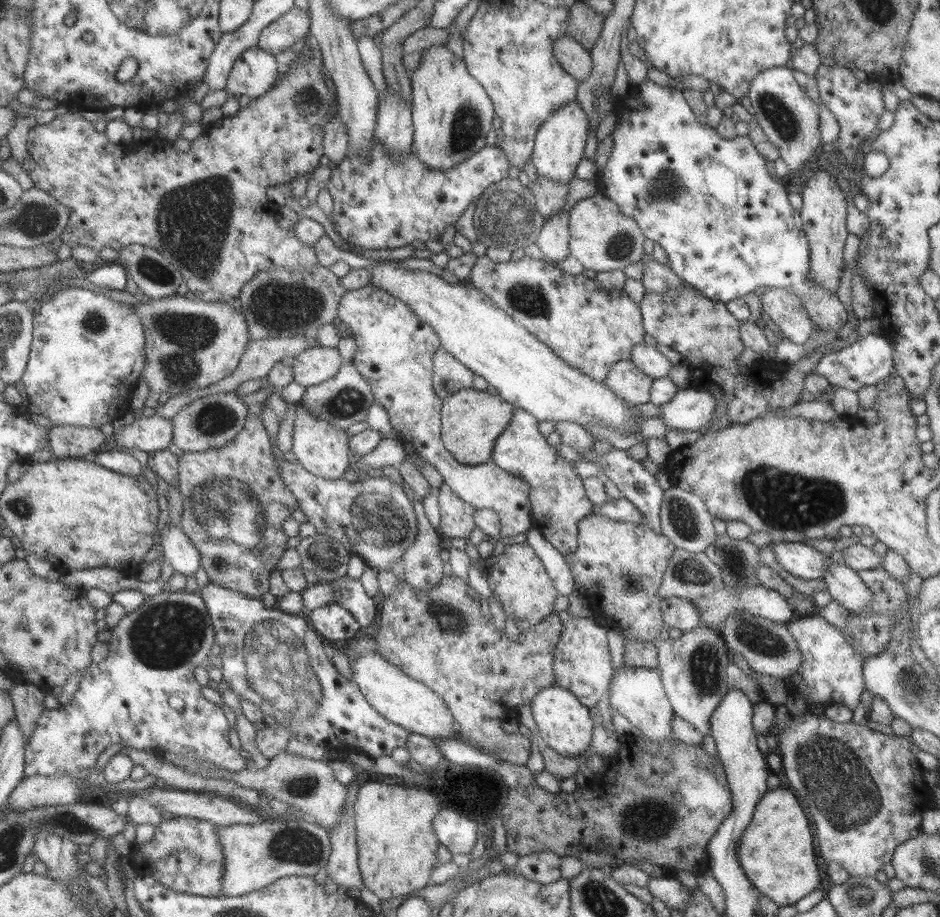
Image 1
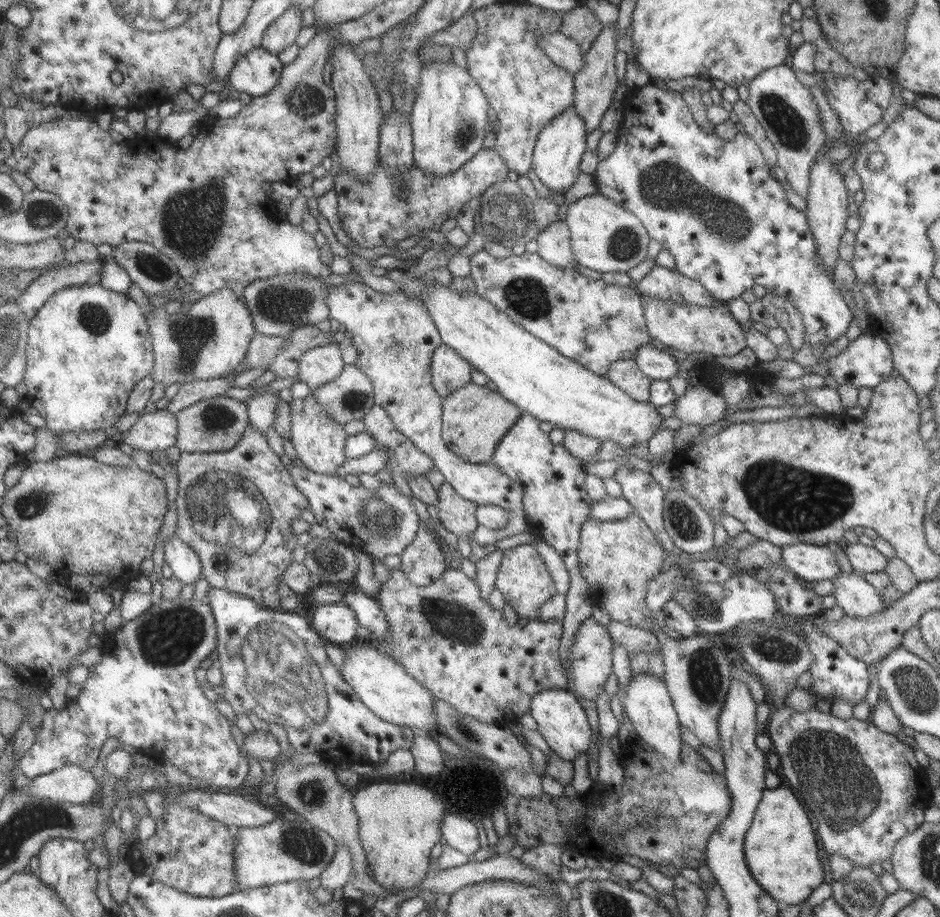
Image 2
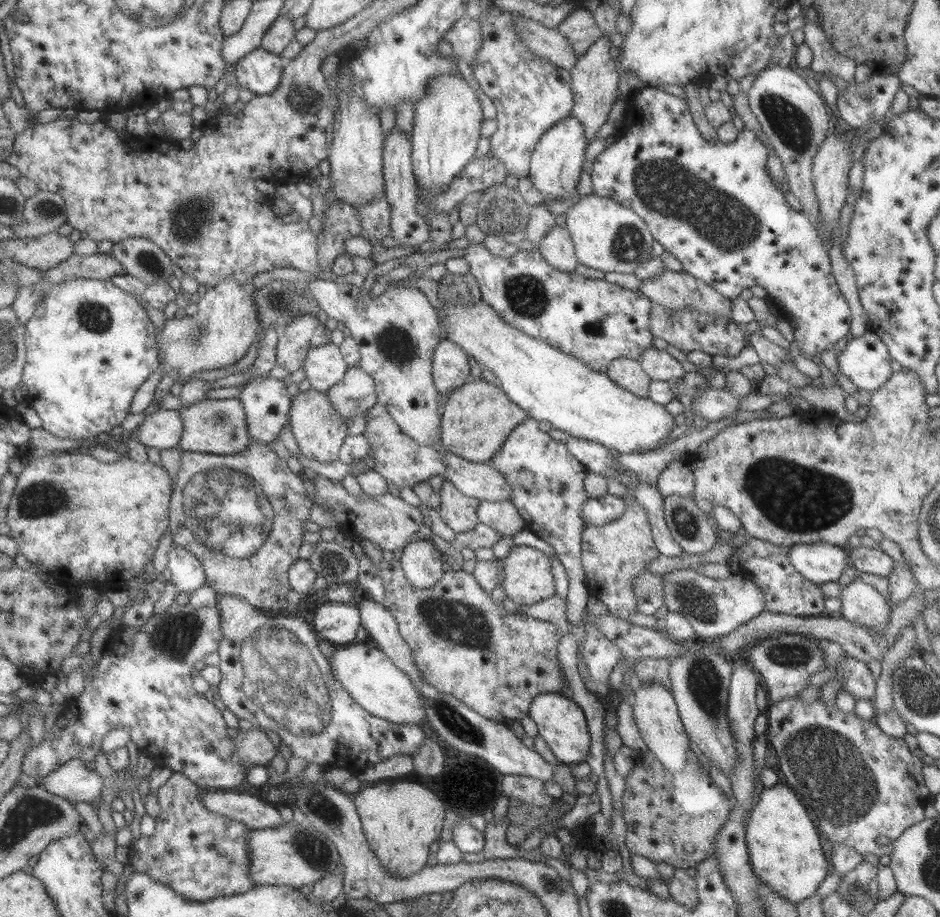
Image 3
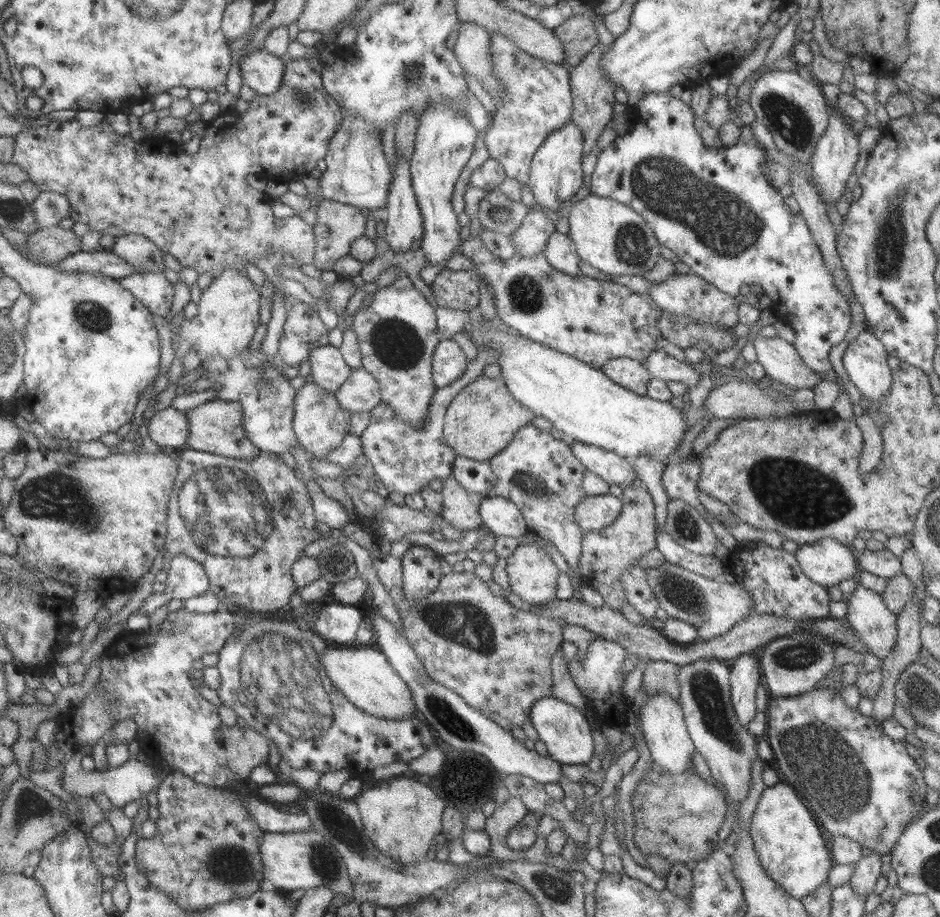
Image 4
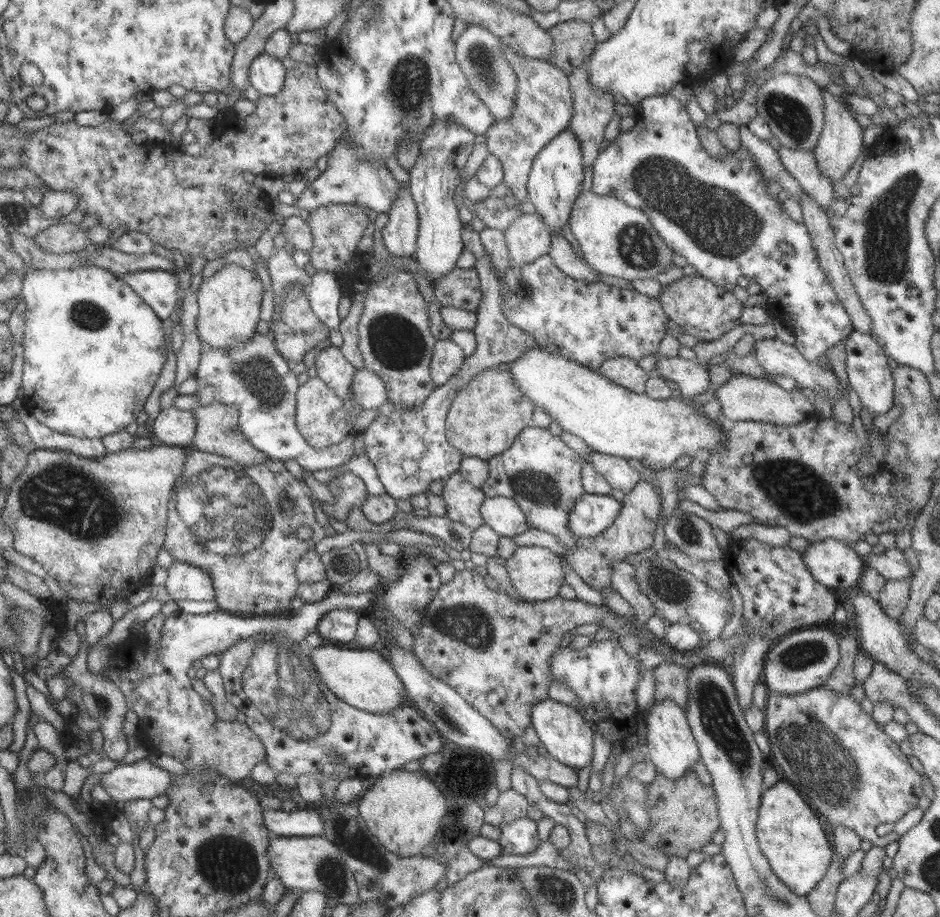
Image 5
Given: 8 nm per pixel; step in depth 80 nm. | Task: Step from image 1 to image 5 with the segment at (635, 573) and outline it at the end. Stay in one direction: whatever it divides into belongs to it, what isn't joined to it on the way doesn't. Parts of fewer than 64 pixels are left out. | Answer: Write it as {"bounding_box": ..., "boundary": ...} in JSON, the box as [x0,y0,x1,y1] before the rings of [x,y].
{"bounding_box":[563,480,661,591],"boundary":[[[641,480],[625,494],[625,498],[620,502],[620,513],[611,526],[596,537],[578,537],[575,550],[563,555],[563,560],[591,588],[597,591],[602,588],[612,590],[611,582],[609,582],[611,565],[615,562],[626,561],[629,554],[637,554],[652,546],[656,522],[660,513],[659,507],[661,507],[661,498],[656,494],[653,485]]]}

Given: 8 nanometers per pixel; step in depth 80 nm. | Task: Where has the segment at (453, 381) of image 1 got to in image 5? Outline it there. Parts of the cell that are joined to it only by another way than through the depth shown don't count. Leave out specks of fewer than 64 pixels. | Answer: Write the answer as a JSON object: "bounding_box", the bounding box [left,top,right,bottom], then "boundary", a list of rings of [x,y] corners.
{"bounding_box":[430,338,463,386],"boundary":[[[453,338],[436,341],[430,358],[430,377],[434,386],[441,386],[455,376],[463,361],[463,351]]]}

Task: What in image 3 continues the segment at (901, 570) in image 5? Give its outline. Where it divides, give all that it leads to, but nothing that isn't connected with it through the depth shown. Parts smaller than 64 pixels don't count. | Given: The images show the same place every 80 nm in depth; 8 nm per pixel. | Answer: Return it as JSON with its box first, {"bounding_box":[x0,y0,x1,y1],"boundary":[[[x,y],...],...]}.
{"bounding_box":[847,546,895,577],"boundary":[[[875,546],[847,547],[848,558],[851,559],[851,567],[857,574],[875,574],[887,577],[895,562],[887,554]]]}

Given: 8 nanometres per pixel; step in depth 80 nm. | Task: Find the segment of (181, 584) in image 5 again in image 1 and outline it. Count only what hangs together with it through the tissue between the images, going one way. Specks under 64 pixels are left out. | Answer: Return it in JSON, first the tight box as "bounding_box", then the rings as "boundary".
{"bounding_box":[158,524,200,578],"boundary":[[[166,524],[159,532],[158,540],[162,555],[174,572],[183,574],[185,578],[195,574],[200,567],[200,554],[180,526]]]}

